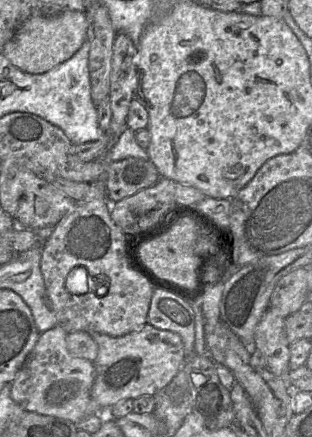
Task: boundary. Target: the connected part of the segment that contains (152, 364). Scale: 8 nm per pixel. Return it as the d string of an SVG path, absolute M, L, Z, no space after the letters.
M148 323L140 330L123 336L89 334L98 344L98 355L93 361L96 376L91 396L102 408L112 407L122 399L157 394L174 379L185 363L184 346L179 334Z

